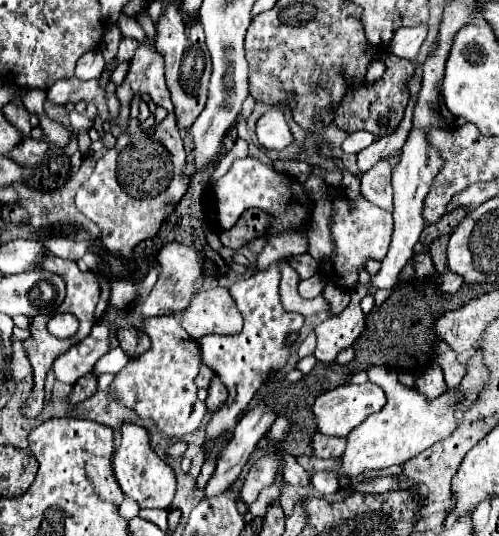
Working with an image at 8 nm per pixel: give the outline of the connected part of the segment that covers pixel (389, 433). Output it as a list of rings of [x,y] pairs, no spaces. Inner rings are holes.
[[[370,366],[366,372],[368,372],[370,382],[378,384],[386,392],[388,402],[382,408],[382,412],[368,416],[368,420],[364,420],[360,426],[356,426],[348,434],[346,450],[338,458],[336,466],[332,470],[318,472],[312,478],[312,486],[320,494],[334,494],[340,488],[338,482],[342,476],[350,478],[350,474],[358,476],[358,474],[364,474],[370,470],[388,468],[392,464],[404,464],[406,460],[418,456],[420,452],[424,452],[426,448],[436,444],[440,438],[446,438],[450,432],[454,432],[456,412],[458,412],[456,400],[460,400],[458,390],[446,392],[446,394],[438,396],[436,400],[428,402],[416,388],[404,386],[392,368],[388,370],[386,366]]]

